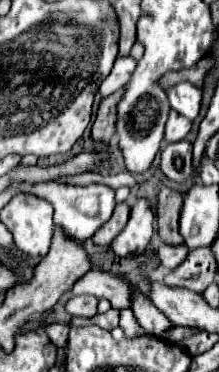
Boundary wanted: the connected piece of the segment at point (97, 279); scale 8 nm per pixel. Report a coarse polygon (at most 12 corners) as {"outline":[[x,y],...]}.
{"outline":[[90,270],[74,282],[72,294],[130,306],[128,280]]}

